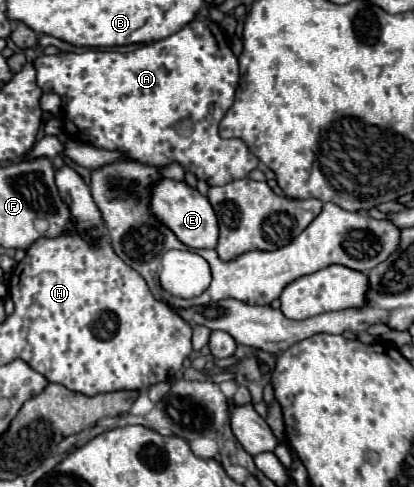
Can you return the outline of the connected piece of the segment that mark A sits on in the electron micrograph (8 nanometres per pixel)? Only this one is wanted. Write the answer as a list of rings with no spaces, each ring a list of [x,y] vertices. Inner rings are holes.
[[[194,20],[176,34],[126,54],[106,50],[88,50],[82,54],[58,52],[52,56],[40,54],[34,60],[34,68],[42,92],[54,92],[62,98],[62,130],[70,140],[92,144],[102,150],[118,150],[126,160],[156,168],[176,162],[198,180],[208,182],[208,186],[224,186],[246,178],[258,166],[258,158],[242,140],[224,140],[218,134],[218,124],[234,102],[240,72],[238,58],[228,48],[220,26],[212,20]],[[178,126],[184,126],[186,136],[178,134]]]

